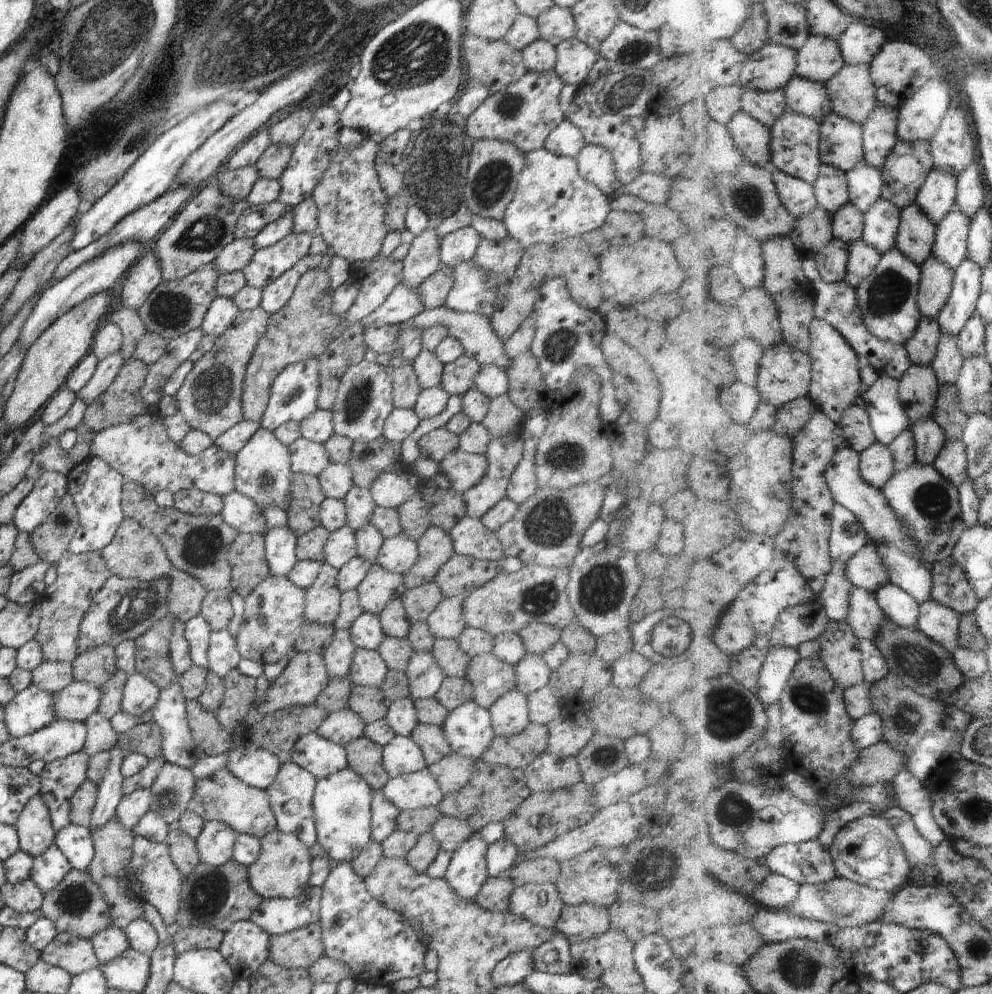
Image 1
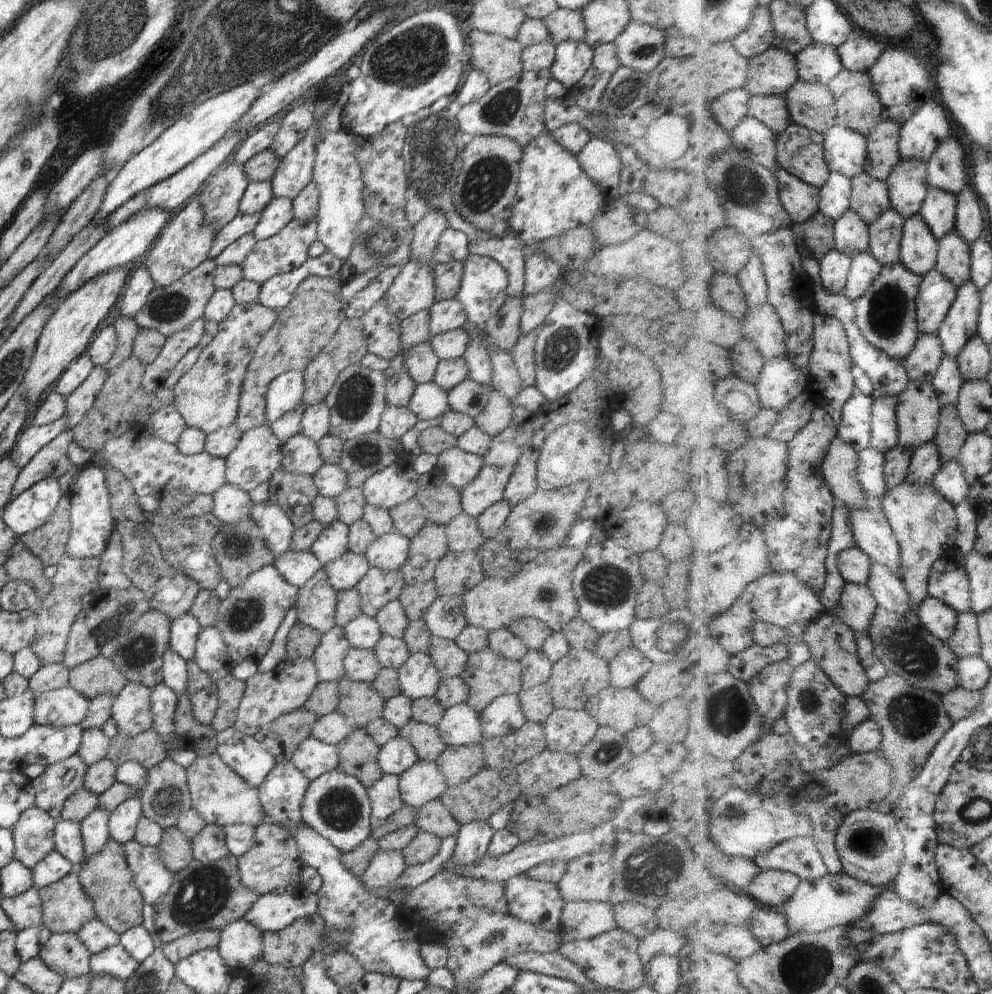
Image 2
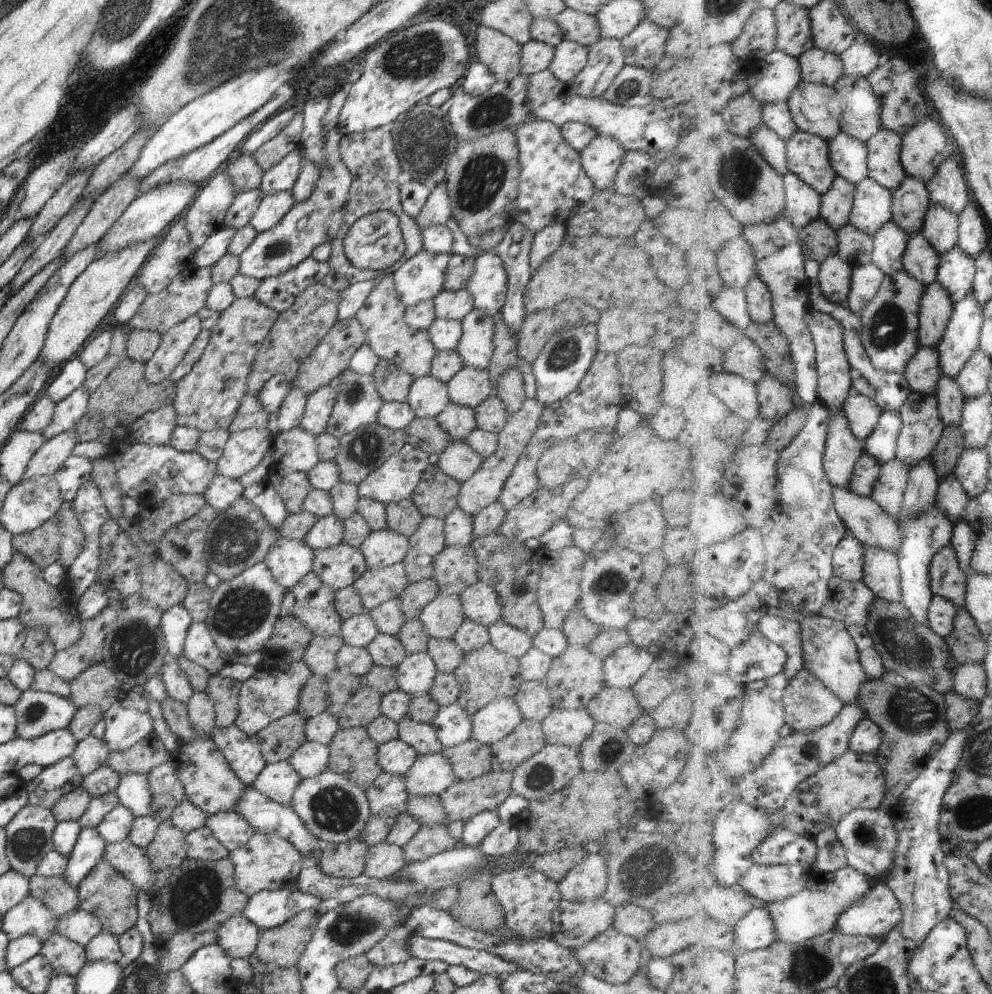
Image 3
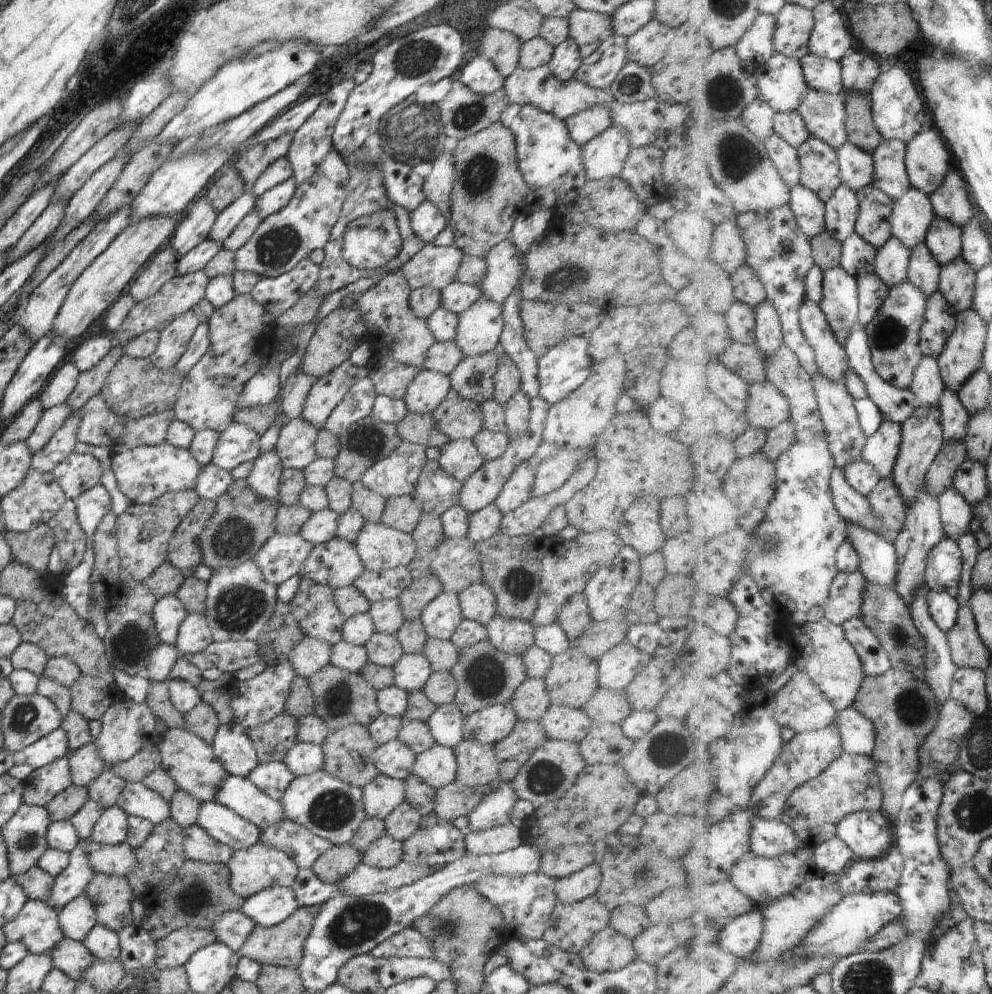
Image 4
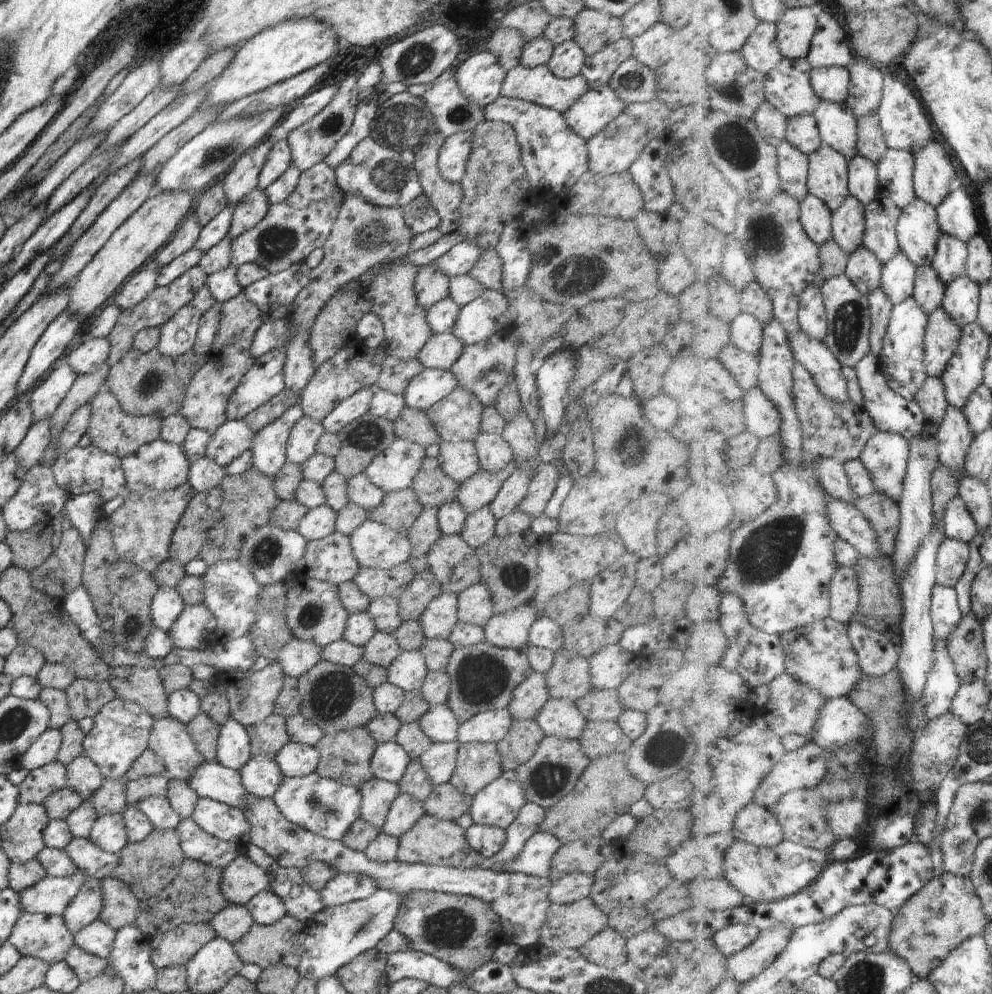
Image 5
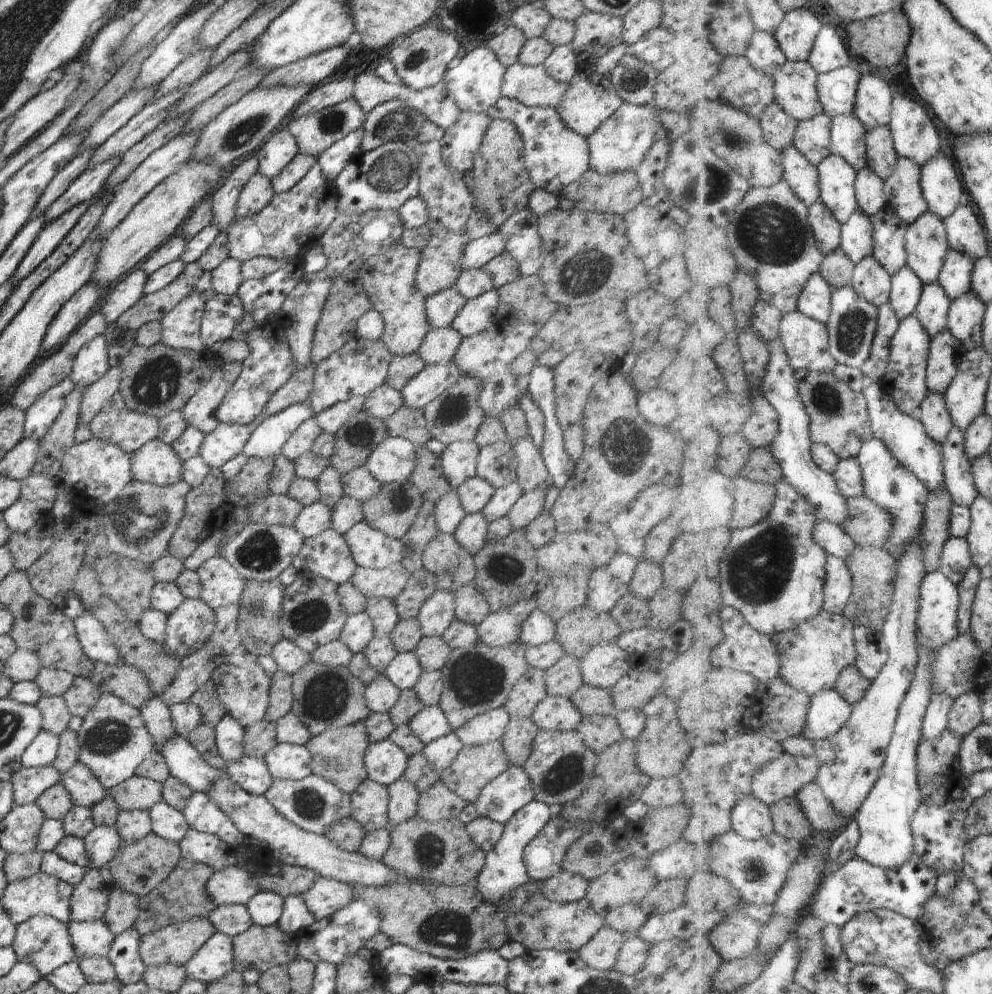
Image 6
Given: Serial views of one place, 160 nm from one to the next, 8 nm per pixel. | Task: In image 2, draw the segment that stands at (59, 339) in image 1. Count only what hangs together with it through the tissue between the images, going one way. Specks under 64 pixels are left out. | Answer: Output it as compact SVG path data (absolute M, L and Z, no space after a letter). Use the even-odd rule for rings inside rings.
M143 255L122 268L114 268L110 272L98 274L60 302L54 314L46 322L36 342L32 363L24 374L19 391L24 400L32 403L40 397L46 388L53 387L51 383L57 381L62 376L62 372L74 363L74 360L78 360L82 354L86 353L86 348L90 345L90 338L94 338L96 328L110 312L110 308L120 301L127 278L135 268L143 265L144 260L146 258Z

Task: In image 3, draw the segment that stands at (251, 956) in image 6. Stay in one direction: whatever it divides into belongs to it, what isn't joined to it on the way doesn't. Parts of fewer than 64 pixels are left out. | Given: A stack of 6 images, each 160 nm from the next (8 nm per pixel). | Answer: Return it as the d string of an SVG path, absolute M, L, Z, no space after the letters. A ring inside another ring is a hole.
M323 901L316 908L296 914L282 926L260 929L254 956L260 962L279 968L295 967L312 939L320 918L328 913Z

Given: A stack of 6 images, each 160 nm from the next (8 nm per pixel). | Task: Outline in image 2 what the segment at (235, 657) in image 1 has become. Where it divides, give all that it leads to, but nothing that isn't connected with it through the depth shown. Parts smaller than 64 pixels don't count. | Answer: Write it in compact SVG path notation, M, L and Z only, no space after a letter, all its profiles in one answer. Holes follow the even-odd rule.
M204 628L198 634L194 660L203 672L214 682L231 674L235 664L228 655L228 648L218 628Z

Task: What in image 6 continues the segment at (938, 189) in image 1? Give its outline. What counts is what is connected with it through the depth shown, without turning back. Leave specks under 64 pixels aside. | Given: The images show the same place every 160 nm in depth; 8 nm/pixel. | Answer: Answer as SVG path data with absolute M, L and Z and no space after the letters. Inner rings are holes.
M950 249L940 283L952 300L957 301L961 296L973 290L974 271L975 262L969 254L960 252L958 249Z

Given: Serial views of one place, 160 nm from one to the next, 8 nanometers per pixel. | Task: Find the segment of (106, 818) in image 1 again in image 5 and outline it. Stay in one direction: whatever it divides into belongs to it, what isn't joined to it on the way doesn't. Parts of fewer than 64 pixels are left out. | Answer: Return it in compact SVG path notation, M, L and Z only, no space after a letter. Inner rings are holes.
M82 870L73 876L47 875L32 888L17 893L20 896L20 908L23 913L43 913L63 917L64 910L80 892L86 877Z

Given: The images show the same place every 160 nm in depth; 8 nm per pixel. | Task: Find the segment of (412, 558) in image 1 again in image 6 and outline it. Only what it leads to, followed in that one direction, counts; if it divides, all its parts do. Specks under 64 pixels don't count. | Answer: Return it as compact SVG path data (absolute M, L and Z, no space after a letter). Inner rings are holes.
M364 520L350 528L344 538L354 562L360 567L383 569L400 563L406 553L401 539L386 536Z

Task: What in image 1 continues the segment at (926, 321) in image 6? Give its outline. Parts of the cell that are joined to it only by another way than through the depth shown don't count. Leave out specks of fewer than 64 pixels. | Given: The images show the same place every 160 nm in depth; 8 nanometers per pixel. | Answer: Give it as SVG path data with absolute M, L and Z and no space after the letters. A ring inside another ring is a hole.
M914 202L902 212L902 232L897 246L922 266L935 253L937 233L937 224L930 220L928 212L924 212L918 202Z

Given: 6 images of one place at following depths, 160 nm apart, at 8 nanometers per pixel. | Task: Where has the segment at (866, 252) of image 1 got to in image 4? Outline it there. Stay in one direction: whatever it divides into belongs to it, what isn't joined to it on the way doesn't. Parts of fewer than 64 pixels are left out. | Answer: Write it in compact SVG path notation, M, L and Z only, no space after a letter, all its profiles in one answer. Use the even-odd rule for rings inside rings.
M874 274L858 280L861 300L862 325L868 326L878 318L882 306L886 303L886 298L890 295L890 287L882 278Z

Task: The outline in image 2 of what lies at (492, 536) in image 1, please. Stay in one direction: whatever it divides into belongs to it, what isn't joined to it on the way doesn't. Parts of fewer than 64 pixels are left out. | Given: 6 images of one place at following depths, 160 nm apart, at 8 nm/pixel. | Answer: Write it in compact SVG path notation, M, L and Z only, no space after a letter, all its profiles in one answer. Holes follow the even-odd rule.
M464 513L456 516L445 530L449 551L452 552L476 552L488 542L479 530L476 518Z

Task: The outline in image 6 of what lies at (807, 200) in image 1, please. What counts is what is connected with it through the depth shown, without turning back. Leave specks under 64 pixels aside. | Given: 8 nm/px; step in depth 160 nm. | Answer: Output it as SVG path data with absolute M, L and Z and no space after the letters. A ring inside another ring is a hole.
M823 200L811 206L810 220L822 252L829 255L842 247L843 224Z

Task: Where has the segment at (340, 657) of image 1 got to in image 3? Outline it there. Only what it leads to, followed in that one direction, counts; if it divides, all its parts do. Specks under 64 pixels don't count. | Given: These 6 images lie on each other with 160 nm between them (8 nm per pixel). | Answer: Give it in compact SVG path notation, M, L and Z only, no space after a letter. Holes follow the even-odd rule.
M340 635L332 637L314 636L301 661L308 664L313 675L326 679L337 669L336 656L338 650L344 644L344 640L342 640Z

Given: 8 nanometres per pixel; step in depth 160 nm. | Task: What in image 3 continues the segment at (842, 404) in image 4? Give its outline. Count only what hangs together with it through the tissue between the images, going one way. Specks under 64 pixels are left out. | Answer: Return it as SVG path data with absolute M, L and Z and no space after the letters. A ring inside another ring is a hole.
M832 412L830 418L826 472L835 487L851 488L856 466L864 456L866 442L854 434L845 412Z

